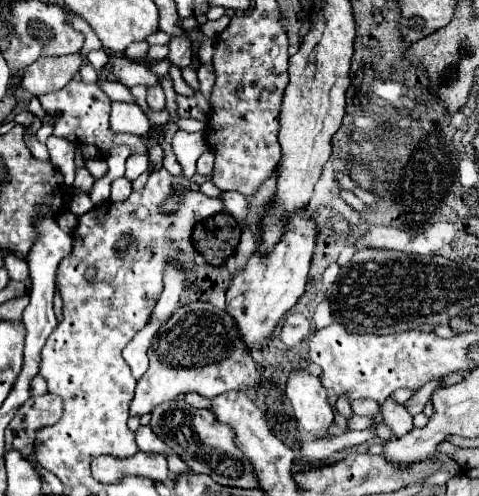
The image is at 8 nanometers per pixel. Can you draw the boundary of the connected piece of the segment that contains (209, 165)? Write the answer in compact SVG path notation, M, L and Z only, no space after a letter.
M207 151L207 153L203 153L199 159L197 159L197 173L199 175L211 175L211 171L213 171L213 159L215 159L215 155L211 153L211 151Z

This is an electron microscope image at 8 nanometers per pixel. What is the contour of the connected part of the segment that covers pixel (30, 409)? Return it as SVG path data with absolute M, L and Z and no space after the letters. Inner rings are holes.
M45 393L41 397L27 399L19 409L17 415L11 419L5 431L5 453L19 451L23 457L33 455L33 441L35 431L41 425L53 425L61 419L63 401L53 395Z

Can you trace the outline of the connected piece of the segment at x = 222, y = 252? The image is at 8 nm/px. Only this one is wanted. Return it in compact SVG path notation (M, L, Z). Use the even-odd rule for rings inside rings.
M217 213L193 227L193 245L209 265L225 265L235 255L241 225L229 213Z

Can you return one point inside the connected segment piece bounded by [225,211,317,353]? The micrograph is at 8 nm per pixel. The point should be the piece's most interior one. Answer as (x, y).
(259, 296)

